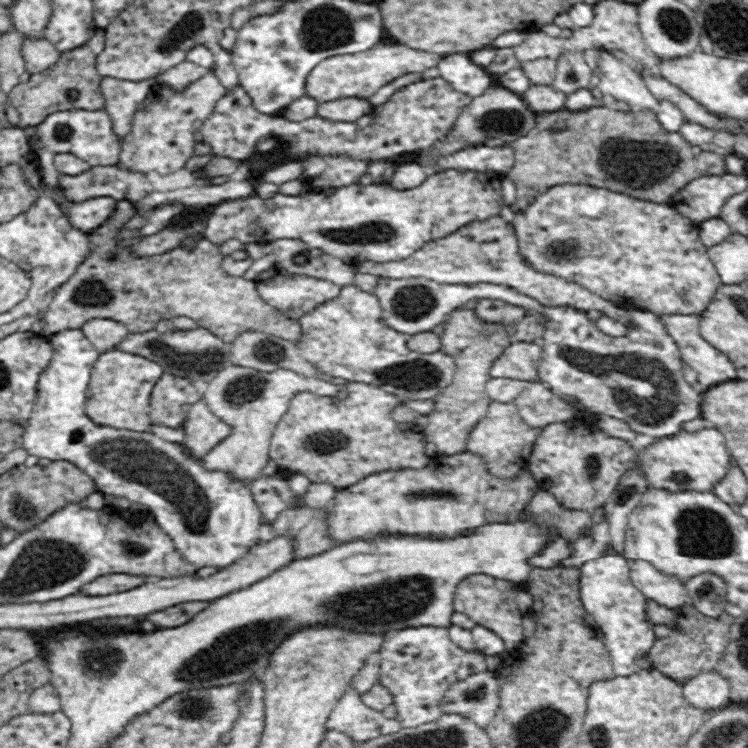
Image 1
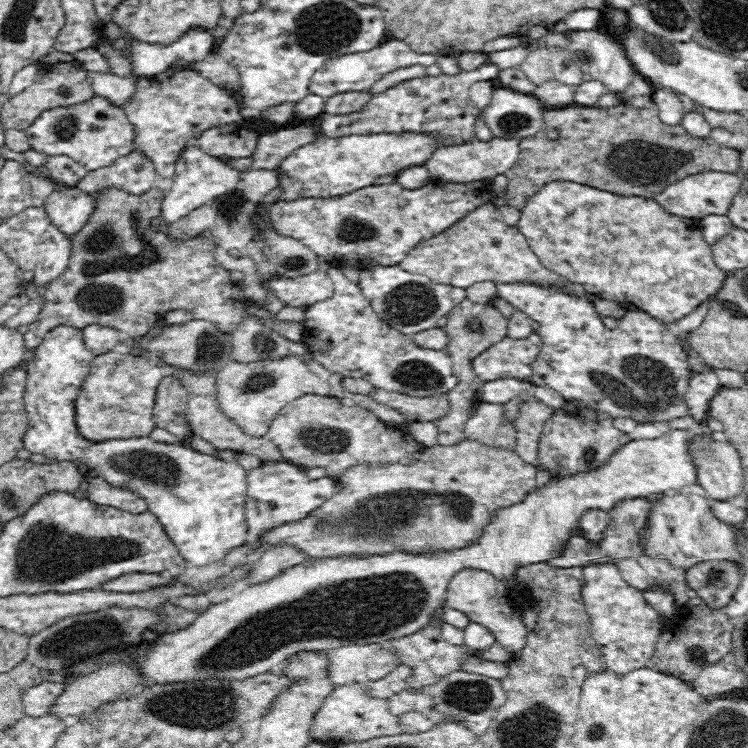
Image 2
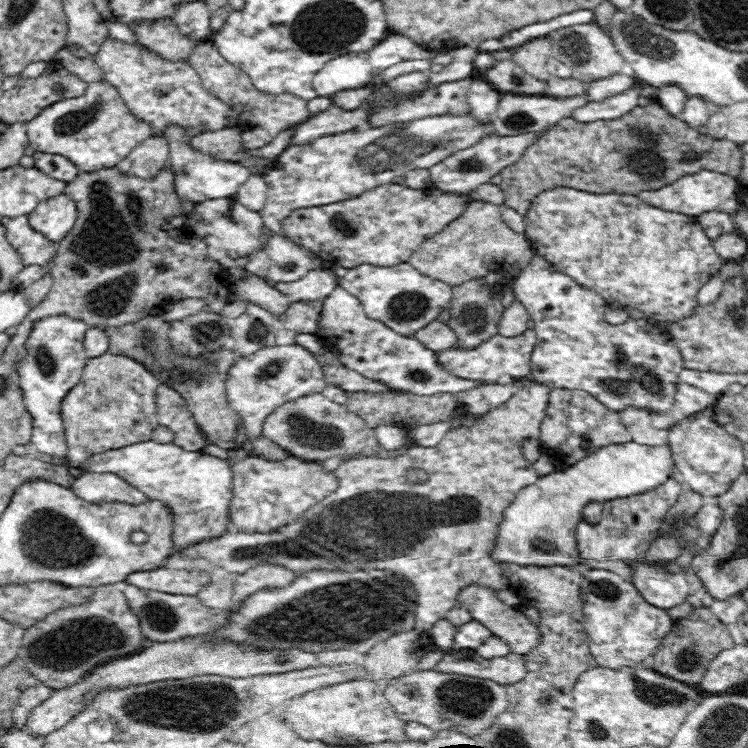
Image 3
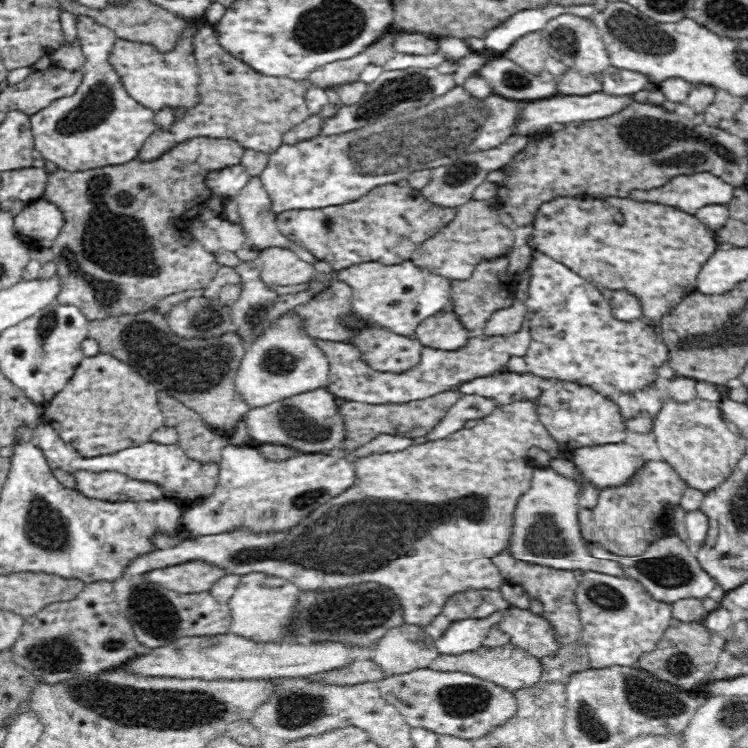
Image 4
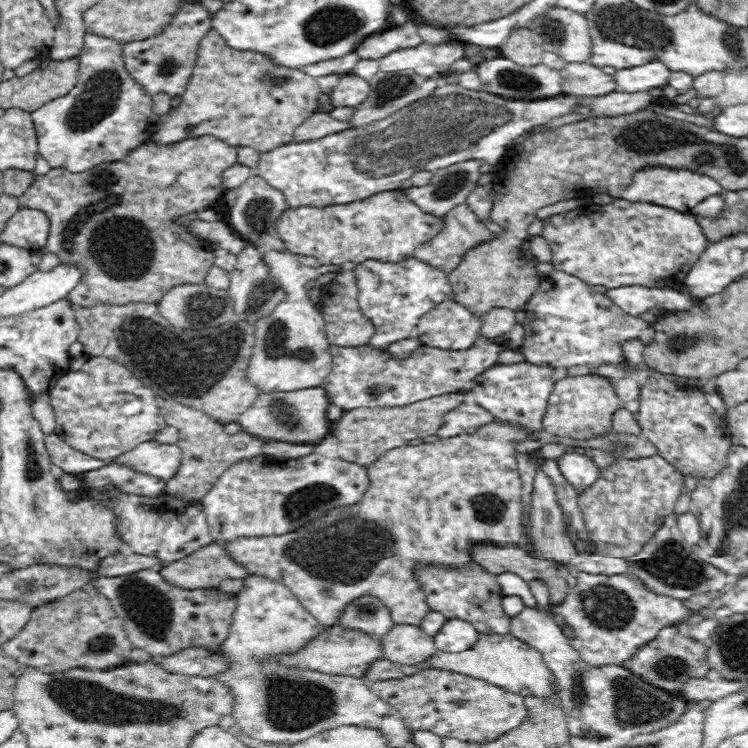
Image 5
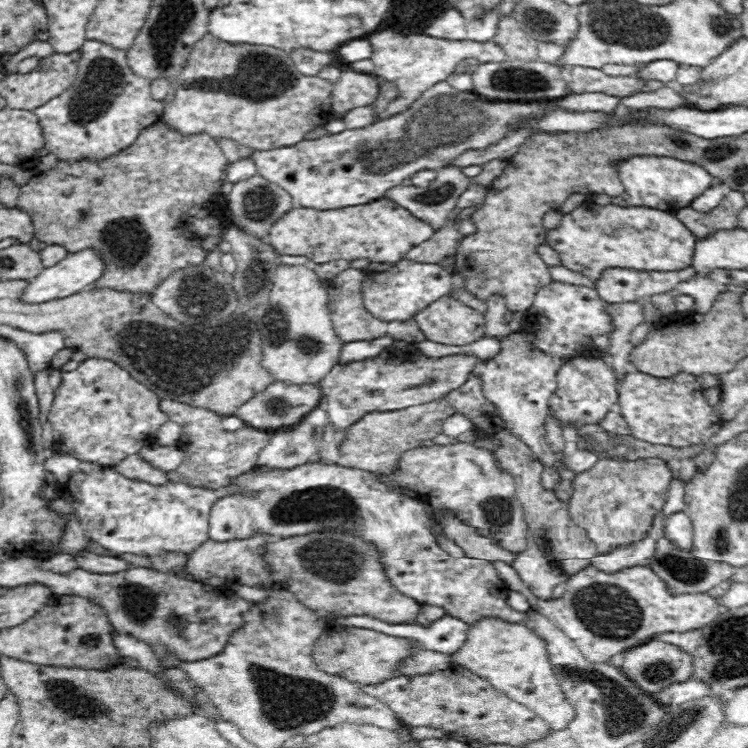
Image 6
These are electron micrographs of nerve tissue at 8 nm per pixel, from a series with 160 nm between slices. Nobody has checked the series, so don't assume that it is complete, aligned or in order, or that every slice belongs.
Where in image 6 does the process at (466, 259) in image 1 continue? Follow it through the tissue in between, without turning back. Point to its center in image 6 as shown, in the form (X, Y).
(444, 246)

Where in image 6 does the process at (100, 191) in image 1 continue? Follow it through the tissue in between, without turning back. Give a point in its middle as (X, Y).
(256, 95)

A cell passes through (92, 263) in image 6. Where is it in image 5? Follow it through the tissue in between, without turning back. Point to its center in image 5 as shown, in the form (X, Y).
(41, 289)

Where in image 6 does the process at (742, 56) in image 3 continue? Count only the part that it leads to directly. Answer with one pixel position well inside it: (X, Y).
(693, 30)

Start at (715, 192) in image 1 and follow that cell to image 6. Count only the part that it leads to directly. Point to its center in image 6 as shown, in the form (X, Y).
(663, 182)

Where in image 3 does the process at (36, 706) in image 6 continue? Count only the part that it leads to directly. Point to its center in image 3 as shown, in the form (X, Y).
(155, 730)

